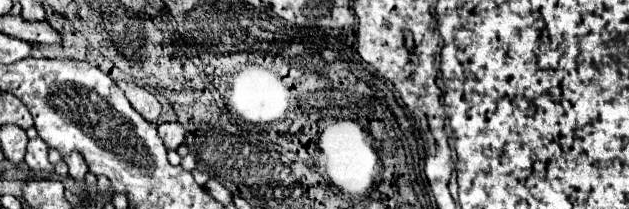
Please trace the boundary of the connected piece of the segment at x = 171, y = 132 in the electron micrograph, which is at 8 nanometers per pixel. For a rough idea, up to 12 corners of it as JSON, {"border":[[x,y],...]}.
{"border":[[162,123],[158,133],[166,149],[178,149],[186,137],[180,123]]}

